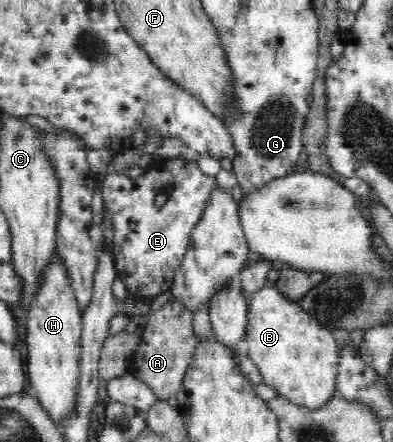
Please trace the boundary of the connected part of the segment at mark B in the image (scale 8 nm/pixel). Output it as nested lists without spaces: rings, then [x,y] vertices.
[[[275,287],[259,289],[249,299],[247,320],[247,335],[245,335],[244,340],[245,343],[247,343],[247,349],[249,350],[249,358],[258,365],[259,372],[263,377],[263,385],[273,387],[277,391],[278,396],[286,397],[287,400],[291,400],[291,402],[295,402],[295,404],[307,405],[307,408],[311,409],[320,408],[325,402],[329,401],[331,397],[337,395],[337,382],[335,382],[335,377],[338,375],[339,347],[335,342],[332,331],[318,321],[313,314],[308,313],[307,310],[303,310],[302,307],[299,306],[299,300],[289,300],[283,292],[279,292],[279,289]]]

